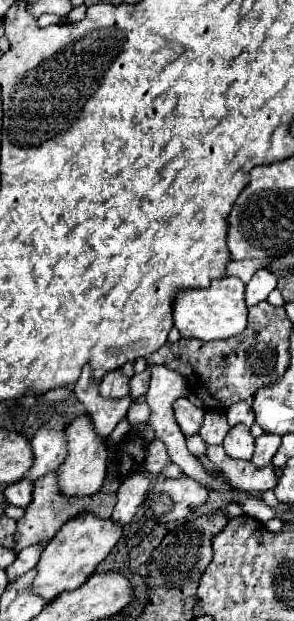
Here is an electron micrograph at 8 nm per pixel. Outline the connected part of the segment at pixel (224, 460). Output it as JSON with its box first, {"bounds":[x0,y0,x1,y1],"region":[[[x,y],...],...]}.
{"bounds":[206,445,278,491],"region":[[[206,445],[208,459],[222,469],[224,477],[232,483],[232,487],[242,491],[268,491],[278,485],[278,475],[272,463],[264,467],[256,467],[250,461],[236,461],[224,453],[222,445]]]}

